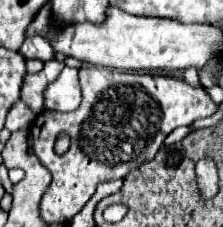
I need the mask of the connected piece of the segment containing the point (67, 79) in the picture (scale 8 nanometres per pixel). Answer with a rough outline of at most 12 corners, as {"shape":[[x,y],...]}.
{"shape":[[64,67],[43,93],[43,111],[75,111],[79,69]]}

